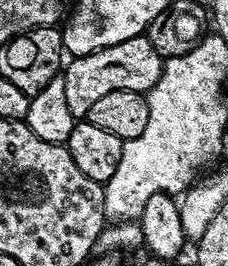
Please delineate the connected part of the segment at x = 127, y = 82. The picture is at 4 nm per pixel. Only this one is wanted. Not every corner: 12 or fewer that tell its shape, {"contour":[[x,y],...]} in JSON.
{"contour":[[145,36],[71,57],[61,77],[75,120],[107,92],[146,94],[163,61]]}

